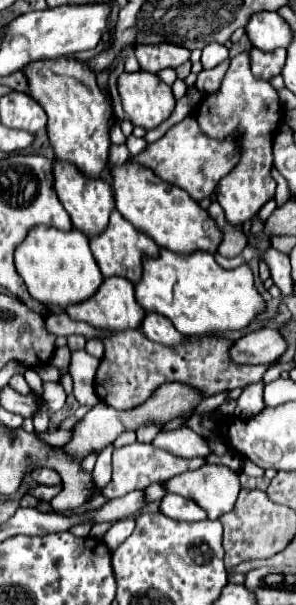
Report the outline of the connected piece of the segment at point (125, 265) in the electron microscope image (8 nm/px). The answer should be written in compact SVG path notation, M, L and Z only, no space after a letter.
M117 209L111 211L107 229L99 235L93 235L89 239L89 245L91 245L93 257L95 257L101 273L103 273L103 277L119 275L119 277L129 279L131 283L137 283L141 279L141 259L143 259L143 255L157 255L157 251L159 251L155 241L147 233L135 229Z

